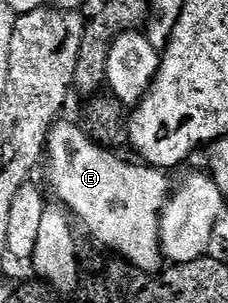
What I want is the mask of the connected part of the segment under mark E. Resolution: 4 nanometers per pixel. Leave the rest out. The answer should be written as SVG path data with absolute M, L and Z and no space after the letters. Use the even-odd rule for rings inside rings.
M65 119L54 124L47 145L49 182L62 200L58 201L85 223L103 247L114 248L130 269L156 273L163 264L159 213L171 195L166 173L144 162L128 164L113 150L93 141L77 122Z

